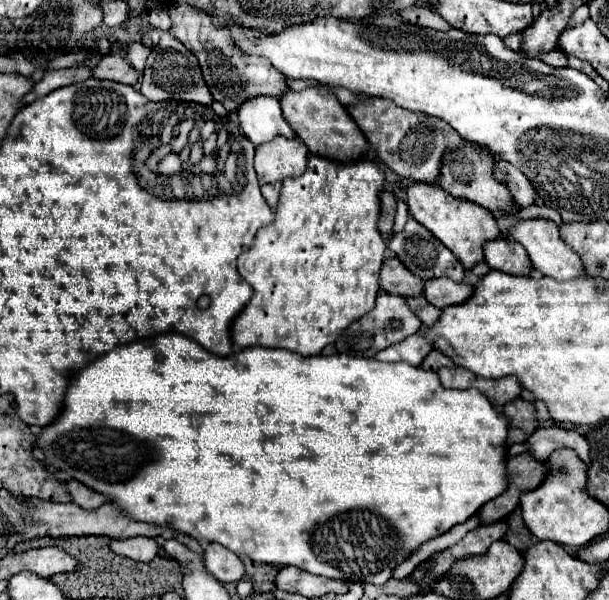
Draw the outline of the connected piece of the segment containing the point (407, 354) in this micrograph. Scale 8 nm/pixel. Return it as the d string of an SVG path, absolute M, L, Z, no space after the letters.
M415 333L411 337L407 337L403 343L395 343L383 351L379 351L379 355L375 355L377 361L407 361L409 365L419 367L421 361L425 359L425 355L431 351L431 343L421 335Z

